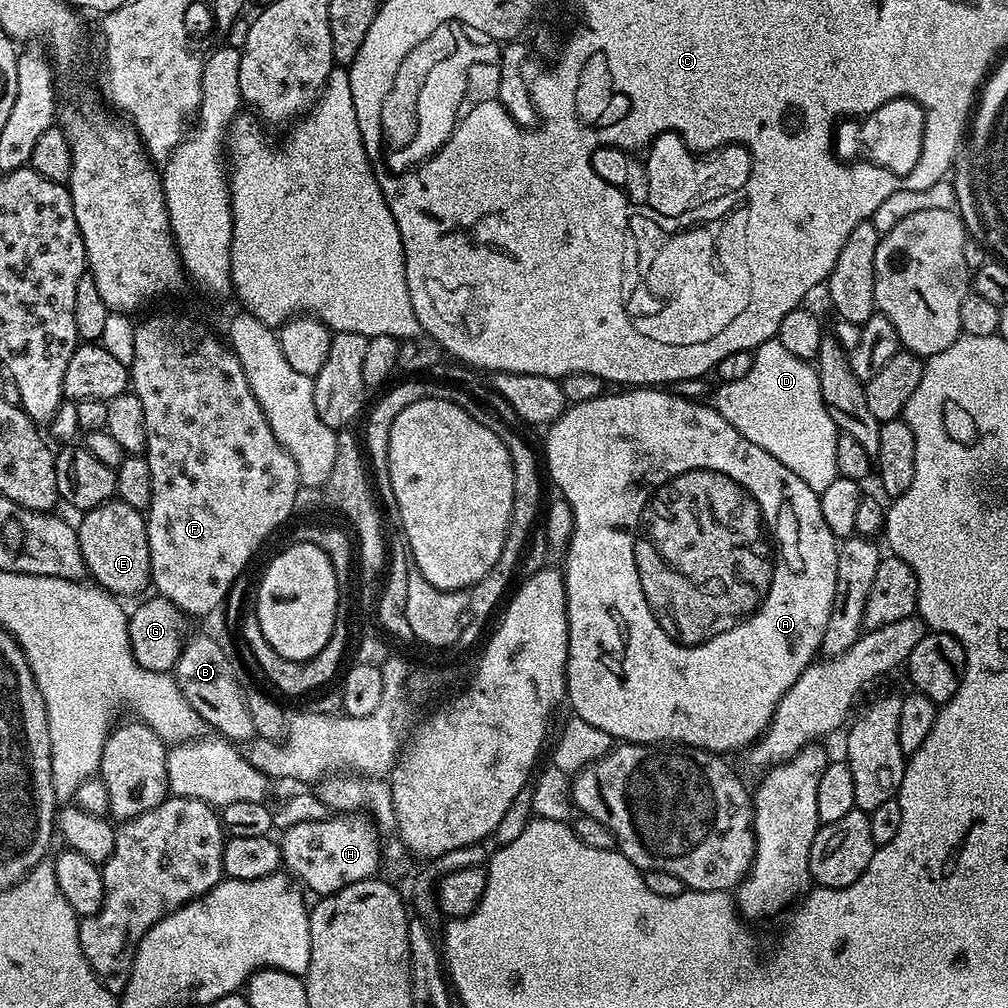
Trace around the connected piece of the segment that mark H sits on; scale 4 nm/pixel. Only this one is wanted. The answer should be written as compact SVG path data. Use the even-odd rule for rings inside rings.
M329 814L323 820L298 822L283 829L281 836L278 843L283 867L317 897L334 894L354 882L371 880L381 871L382 836L367 815Z

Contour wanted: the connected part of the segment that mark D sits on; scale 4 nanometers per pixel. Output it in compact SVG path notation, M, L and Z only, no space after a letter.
M773 338L762 342L762 346L752 352L752 365L746 378L720 384L717 389L710 397L712 407L722 414L722 418L726 418L726 422L730 422L730 426L734 426L734 430L738 430L738 434L742 434L742 438L750 438L750 442L754 442L754 446L762 446L766 454L774 454L786 470L794 470L794 474L798 474L798 478L802 478L802 482L806 482L806 486L817 494L836 480L838 462L834 459L834 446L838 429L822 402L818 374L809 361L794 358L794 354L790 354L780 340Z

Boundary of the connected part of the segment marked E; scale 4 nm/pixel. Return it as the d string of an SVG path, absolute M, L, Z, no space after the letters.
M119 498L106 501L102 506L92 508L79 517L80 524L75 525L78 534L78 546L82 550L82 558L87 575L105 592L117 597L132 596L145 587L149 587L152 571L150 570L150 542L146 534L146 516L141 509L122 502Z

